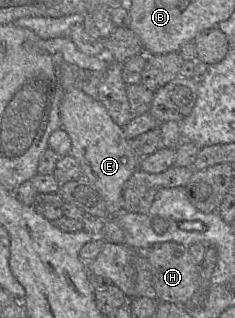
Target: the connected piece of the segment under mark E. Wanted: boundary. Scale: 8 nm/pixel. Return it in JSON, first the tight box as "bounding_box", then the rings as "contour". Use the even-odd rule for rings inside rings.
{"bounding_box":[60,89,138,216],"contour":[[[79,89],[67,91],[60,104],[61,128],[71,141],[70,154],[79,162],[82,175],[100,193],[108,216],[123,209],[122,191],[126,181],[138,169],[138,157],[128,144],[123,128],[110,117],[97,99]]]}

